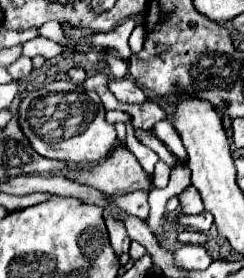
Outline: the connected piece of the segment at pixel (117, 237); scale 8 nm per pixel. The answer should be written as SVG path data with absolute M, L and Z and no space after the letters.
M107 217L105 223L107 223L109 239L111 239L111 245L113 245L115 253L121 255L121 253L129 251L129 243L131 243L131 239L129 239L129 235L127 235L127 229L125 229L123 221L119 221L119 219L115 219L115 217Z

